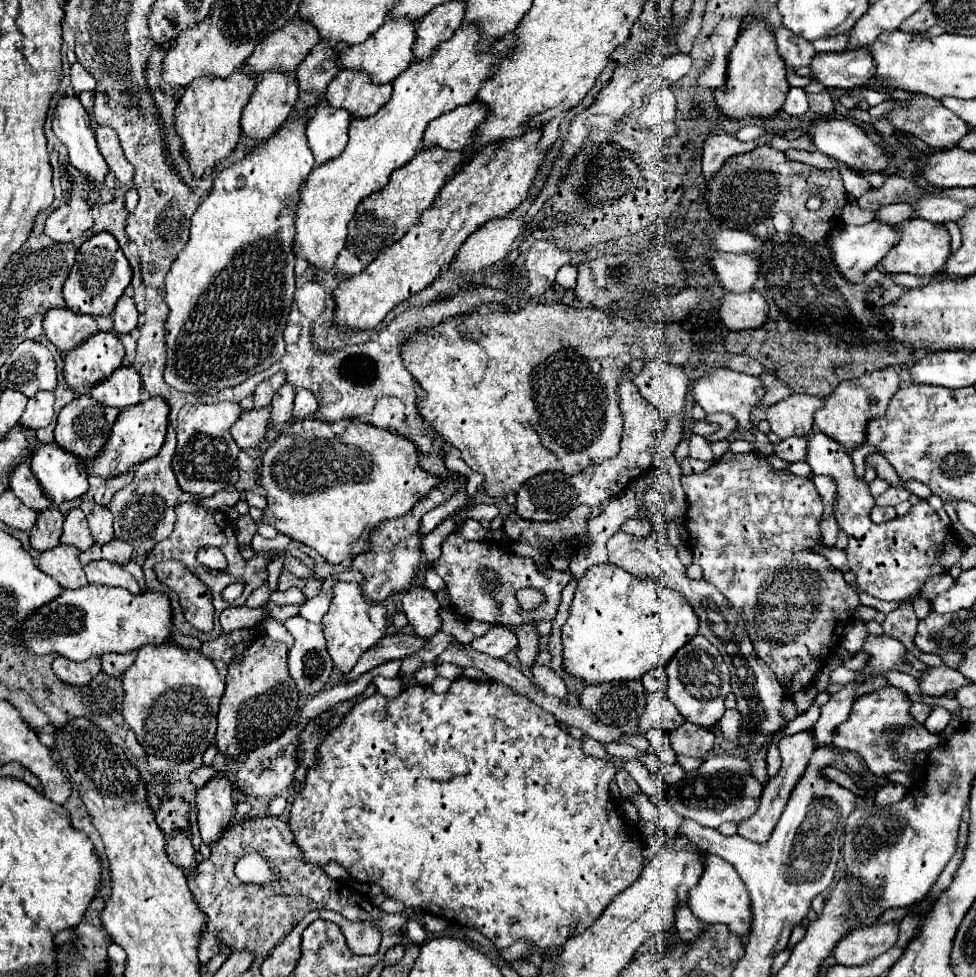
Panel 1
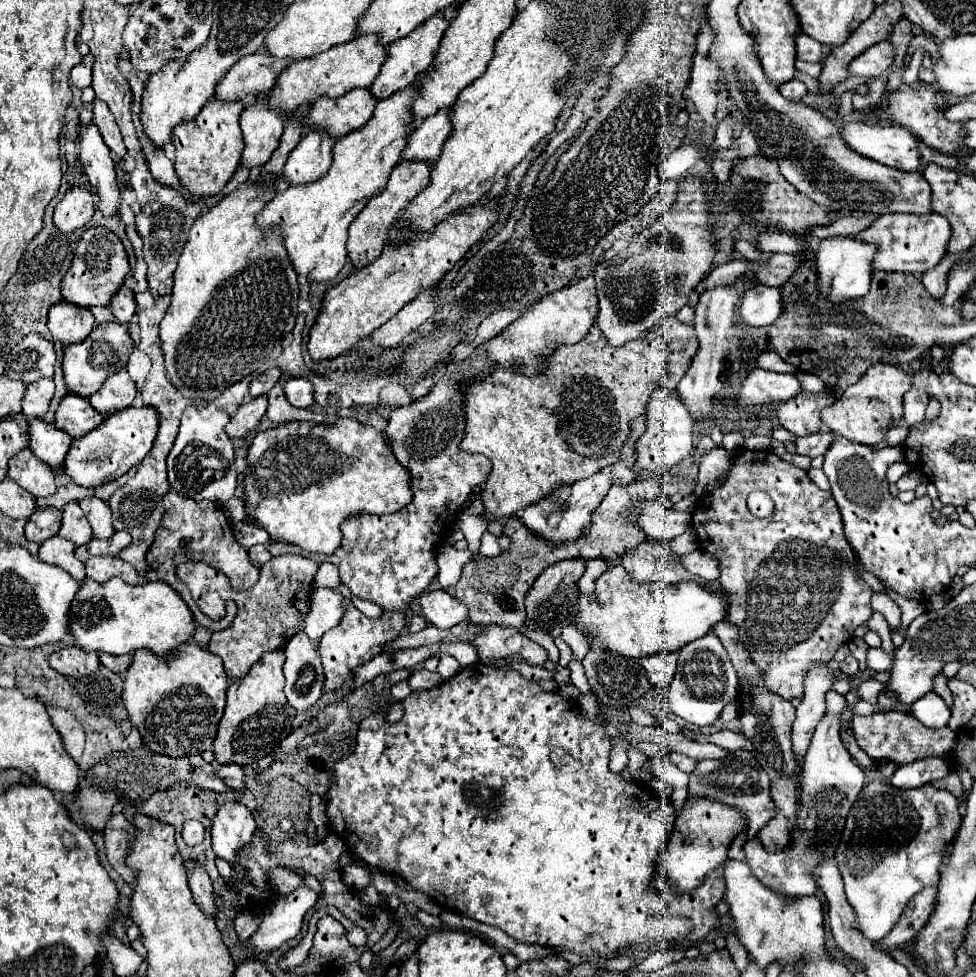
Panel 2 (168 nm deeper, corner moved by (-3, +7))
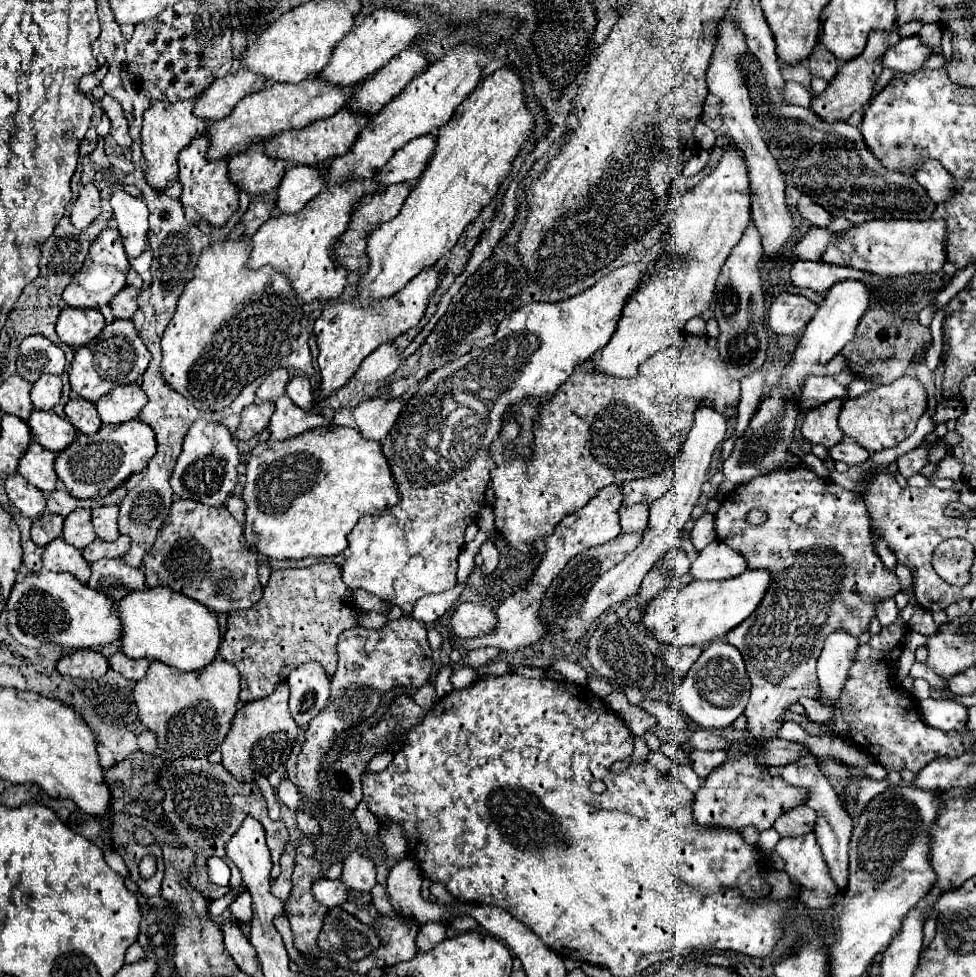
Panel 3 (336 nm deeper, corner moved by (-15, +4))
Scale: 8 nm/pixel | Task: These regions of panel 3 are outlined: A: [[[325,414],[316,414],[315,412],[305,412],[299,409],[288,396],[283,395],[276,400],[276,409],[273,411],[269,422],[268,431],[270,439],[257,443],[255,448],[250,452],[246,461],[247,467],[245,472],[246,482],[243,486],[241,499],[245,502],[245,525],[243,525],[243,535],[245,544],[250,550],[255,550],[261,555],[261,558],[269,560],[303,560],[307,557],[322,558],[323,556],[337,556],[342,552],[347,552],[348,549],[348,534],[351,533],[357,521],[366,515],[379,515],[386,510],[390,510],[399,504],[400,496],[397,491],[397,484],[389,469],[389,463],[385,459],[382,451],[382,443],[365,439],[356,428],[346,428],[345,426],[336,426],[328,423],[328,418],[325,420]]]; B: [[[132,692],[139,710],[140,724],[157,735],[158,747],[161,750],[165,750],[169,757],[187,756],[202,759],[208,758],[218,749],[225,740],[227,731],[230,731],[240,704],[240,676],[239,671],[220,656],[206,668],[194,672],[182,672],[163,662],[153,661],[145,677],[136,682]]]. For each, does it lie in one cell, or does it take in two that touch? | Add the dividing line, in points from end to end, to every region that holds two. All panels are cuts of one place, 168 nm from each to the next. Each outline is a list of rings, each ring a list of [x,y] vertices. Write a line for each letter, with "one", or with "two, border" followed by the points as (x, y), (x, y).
A: two, border (327, 423), (307, 429), (286, 439), (270, 439)
B: one

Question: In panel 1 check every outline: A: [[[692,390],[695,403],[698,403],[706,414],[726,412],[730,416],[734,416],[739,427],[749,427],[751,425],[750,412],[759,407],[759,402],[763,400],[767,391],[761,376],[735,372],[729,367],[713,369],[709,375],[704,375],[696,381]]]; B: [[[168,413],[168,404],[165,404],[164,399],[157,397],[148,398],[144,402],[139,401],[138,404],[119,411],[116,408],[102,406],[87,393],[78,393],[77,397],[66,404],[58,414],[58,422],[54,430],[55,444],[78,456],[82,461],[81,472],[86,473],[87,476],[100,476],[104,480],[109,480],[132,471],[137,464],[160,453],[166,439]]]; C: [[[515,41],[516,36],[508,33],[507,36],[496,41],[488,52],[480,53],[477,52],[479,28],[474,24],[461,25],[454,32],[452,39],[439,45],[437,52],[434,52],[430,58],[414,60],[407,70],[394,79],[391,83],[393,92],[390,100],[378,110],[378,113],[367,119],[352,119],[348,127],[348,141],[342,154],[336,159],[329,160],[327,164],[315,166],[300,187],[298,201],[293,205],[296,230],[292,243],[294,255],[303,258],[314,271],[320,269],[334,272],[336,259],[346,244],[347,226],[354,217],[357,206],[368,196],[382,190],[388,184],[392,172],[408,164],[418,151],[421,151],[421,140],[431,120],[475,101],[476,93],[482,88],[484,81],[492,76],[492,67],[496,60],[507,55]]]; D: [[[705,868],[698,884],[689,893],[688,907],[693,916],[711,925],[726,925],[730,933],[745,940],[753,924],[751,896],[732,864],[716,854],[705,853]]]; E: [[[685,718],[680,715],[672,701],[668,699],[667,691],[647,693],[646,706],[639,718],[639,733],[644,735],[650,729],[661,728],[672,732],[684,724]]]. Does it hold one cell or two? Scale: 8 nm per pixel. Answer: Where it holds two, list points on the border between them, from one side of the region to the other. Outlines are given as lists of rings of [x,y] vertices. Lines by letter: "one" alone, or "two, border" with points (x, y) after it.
A: one
B: two, border (119, 411), (103, 446), (93, 457), (82, 462)
C: one
D: one
E: one

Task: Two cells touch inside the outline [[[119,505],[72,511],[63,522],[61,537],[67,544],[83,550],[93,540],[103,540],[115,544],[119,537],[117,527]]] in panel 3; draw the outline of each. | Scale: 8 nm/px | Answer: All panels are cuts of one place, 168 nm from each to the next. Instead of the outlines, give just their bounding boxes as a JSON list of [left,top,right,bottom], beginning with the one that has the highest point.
[[91,505,119,544],[61,508,97,550]]

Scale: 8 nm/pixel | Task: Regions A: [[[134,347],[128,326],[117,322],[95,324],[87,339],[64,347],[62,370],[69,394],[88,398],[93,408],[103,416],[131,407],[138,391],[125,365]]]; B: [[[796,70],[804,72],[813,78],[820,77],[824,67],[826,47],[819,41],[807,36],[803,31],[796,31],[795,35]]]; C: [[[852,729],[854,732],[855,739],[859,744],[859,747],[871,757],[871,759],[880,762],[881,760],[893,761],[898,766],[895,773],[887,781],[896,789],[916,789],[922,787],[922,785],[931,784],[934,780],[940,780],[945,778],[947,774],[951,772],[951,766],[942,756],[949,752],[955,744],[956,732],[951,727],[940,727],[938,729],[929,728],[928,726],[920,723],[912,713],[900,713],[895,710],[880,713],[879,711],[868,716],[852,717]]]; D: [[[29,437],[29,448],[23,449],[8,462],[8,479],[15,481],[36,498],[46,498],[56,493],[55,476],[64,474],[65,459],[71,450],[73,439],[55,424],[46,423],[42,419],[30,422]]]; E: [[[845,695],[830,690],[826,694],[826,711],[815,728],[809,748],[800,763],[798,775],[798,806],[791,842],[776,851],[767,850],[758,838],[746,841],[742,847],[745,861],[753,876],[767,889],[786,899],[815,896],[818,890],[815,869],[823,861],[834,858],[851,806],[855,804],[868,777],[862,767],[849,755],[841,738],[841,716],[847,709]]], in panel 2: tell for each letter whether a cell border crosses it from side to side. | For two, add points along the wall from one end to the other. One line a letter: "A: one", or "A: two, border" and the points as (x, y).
A: two, border (124, 368), (113, 372), (87, 397)
B: two, border (796, 60), (810, 61), (823, 60)
C: two, border (941, 756), (926, 756), (898, 766)
D: two, border (29, 447), (48, 466), (54, 476)
E: one

